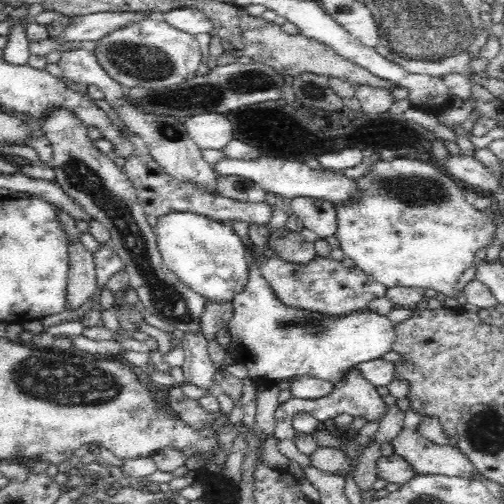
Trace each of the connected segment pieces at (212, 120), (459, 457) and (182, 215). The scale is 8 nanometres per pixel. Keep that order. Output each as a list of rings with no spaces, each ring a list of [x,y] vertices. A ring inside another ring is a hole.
[[[198,114],[183,119],[192,141],[200,150],[221,150],[234,139],[232,122],[222,114]]]
[[[402,428],[390,441],[394,454],[406,459],[416,474],[442,474],[472,479],[478,474],[470,459],[457,447],[436,445],[418,431]]]
[[[172,212],[158,218],[153,229],[164,266],[206,301],[230,302],[244,290],[248,282],[246,249],[232,225],[192,212]]]

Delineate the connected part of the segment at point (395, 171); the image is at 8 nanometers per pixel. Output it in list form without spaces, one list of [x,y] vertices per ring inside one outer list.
[[[396,157],[392,161],[372,163],[370,171],[360,177],[360,186],[364,186],[364,202],[336,210],[340,214],[340,226],[336,228],[335,237],[340,242],[343,256],[354,260],[356,267],[387,288],[432,288],[444,296],[457,298],[461,293],[454,288],[458,278],[472,266],[474,254],[495,236],[493,218],[487,220],[482,211],[464,199],[461,193],[464,185],[423,158]]]

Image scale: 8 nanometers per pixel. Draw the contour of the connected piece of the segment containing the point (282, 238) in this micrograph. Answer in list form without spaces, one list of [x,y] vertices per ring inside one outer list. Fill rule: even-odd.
[[[268,225],[269,239],[266,248],[274,251],[274,254],[285,261],[296,264],[308,264],[316,258],[314,243],[307,242],[300,232],[289,231],[282,226],[279,229],[272,229]]]

